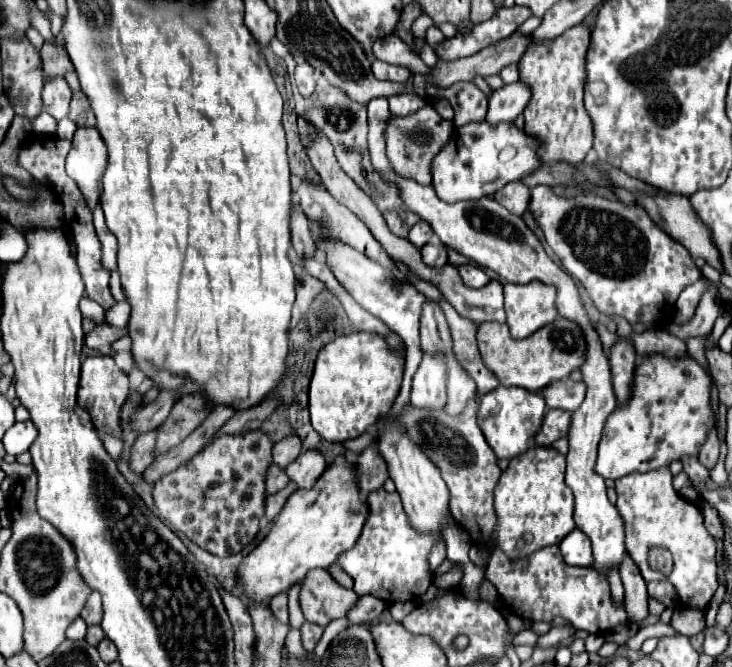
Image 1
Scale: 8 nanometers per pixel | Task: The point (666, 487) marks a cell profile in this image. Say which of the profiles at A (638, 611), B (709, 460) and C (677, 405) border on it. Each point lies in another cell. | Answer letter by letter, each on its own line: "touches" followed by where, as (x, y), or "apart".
A: touches (637, 567)
B: apart
C: touches (642, 472)

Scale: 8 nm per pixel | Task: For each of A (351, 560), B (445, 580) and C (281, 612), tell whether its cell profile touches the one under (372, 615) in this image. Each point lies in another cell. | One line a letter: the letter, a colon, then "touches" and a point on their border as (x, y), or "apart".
A: touches (376, 597)
B: apart
C: apart

